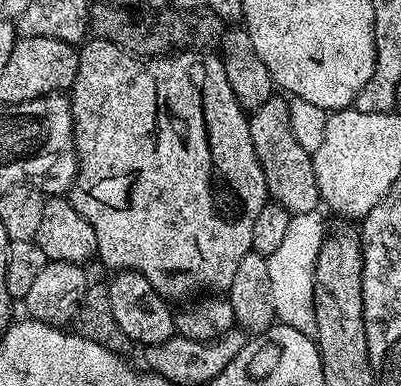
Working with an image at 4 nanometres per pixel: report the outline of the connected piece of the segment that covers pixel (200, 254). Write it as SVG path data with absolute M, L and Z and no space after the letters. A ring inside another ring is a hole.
M95 37L89 38L79 48L79 52L78 73L70 88L72 138L75 140L76 152L76 175L71 183L70 202L74 209L78 209L78 213L82 213L82 217L86 217L86 221L90 221L94 229L98 259L116 271L137 271L142 277L146 277L146 281L150 281L150 285L158 294L169 301L182 299L188 293L197 290L212 290L212 293L227 292L231 281L234 280L238 263L253 250L254 246L248 240L248 235L236 235L236 227L228 227L228 223L220 223L220 219L216 219L216 211L212 211L212 199L208 199L209 193L214 190L212 183L214 170L210 145L207 143L206 121L203 120L198 79L194 74L194 63L192 67L192 59L188 56L191 54L173 53L163 57L137 57L131 51L123 51L118 45Z

